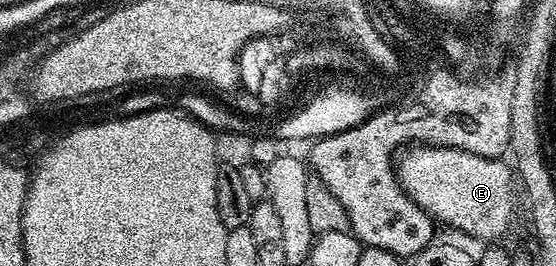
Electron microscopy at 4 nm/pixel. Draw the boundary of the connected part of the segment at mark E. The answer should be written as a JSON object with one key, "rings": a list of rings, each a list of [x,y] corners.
{"rings":[[[414,145],[406,153],[403,159],[401,156],[397,160],[396,178],[406,190],[406,196],[416,201],[418,207],[425,209],[431,219],[439,224],[447,223],[448,226],[455,227],[456,230],[463,231],[474,239],[502,241],[502,238],[509,233],[510,226],[514,223],[514,187],[516,191],[516,175],[509,162],[501,158],[480,157],[476,153],[461,151],[458,147]]]}

